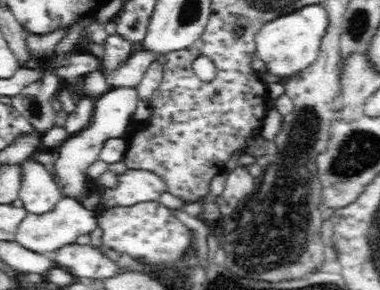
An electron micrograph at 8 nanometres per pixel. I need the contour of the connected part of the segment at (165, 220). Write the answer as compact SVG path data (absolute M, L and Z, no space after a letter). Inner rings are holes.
M159 201L142 202L130 208L97 210L98 226L102 229L102 244L120 254L143 260L146 266L168 273L191 246L194 232L172 214L172 209Z

